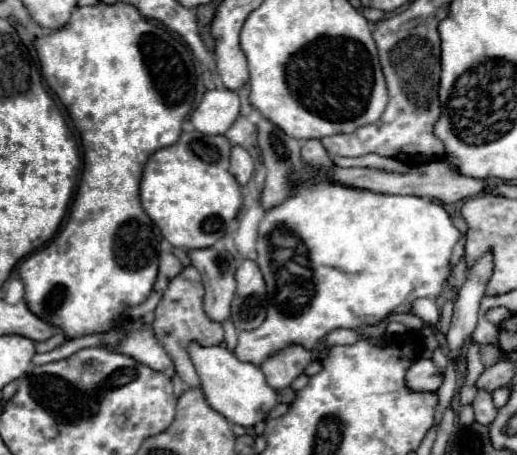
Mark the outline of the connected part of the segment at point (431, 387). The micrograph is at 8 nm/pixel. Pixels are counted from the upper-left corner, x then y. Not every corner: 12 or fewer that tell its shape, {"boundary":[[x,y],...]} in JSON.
{"boundary":[[416,359],[406,371],[410,391],[438,391],[442,375],[432,359]]}

